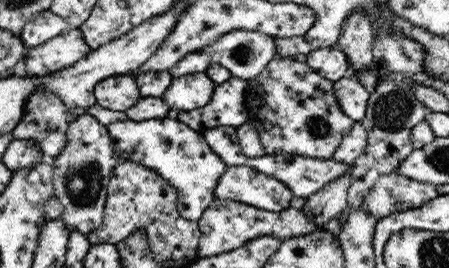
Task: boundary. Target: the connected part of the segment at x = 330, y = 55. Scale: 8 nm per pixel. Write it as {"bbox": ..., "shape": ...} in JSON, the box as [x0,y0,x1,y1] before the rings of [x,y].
{"bbox":[305,45,352,83],"shape":[[[338,45],[312,51],[307,58],[305,63],[310,69],[314,69],[320,78],[324,77],[333,83],[352,72],[346,54],[340,51]]]}

